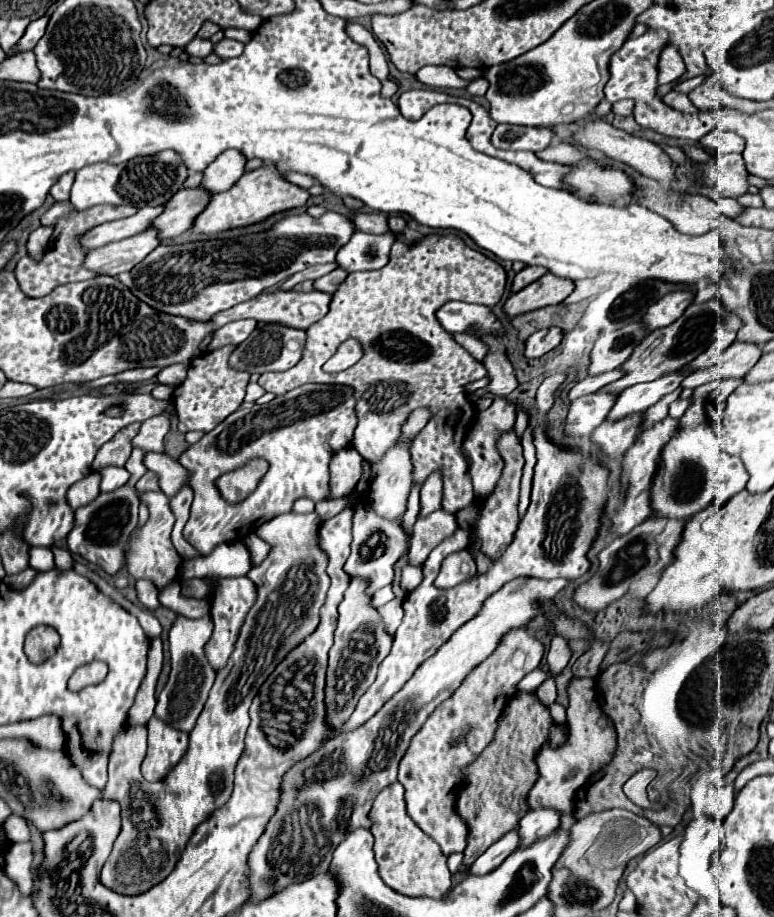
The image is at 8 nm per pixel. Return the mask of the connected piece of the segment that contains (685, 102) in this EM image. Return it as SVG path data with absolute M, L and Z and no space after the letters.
M676 90L668 92L668 94L664 96L664 102L666 102L666 104L670 104L670 106L674 106L674 108L678 108L678 110L694 112L694 104L692 104L692 102L690 102L690 98L688 98L686 94L682 94L682 92L676 92Z

